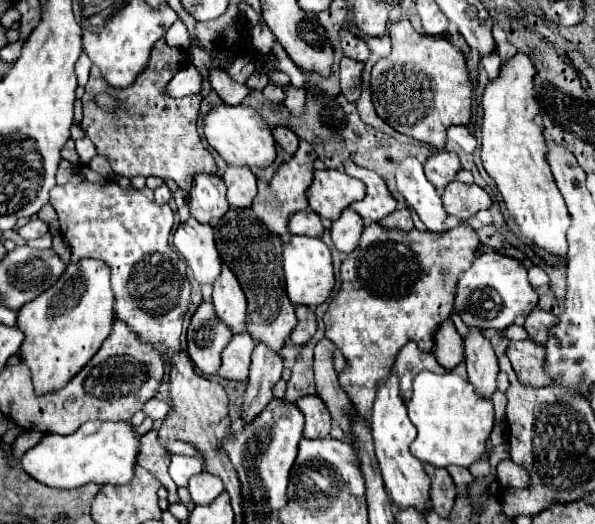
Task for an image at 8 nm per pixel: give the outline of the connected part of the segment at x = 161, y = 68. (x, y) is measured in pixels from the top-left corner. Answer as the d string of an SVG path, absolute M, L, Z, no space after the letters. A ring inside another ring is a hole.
M159 39L153 47L151 53L151 61L149 67L145 69L145 73L141 73L141 77L137 77L135 85L125 87L125 89L113 89L109 83L105 83L105 79L99 75L99 69L93 65L91 67L91 75L89 75L89 83L85 85L85 95L83 95L83 121L81 125L87 131L87 137L93 141L93 145L97 147L97 153L107 157L111 163L111 169L117 175L129 177L133 179L135 175L141 177L161 177L161 179L173 179L179 189L189 191L191 183L193 183L193 175L197 173L215 173L217 165L213 155L205 149L205 145L201 143L201 137L197 133L197 115L199 115L199 105L201 105L201 95L191 95L191 97L181 97L181 99L171 99L161 95L161 91L165 89L165 85L173 79L173 75L185 67L189 63L189 55L185 49L177 49L177 47L169 47L165 43L165 39ZM97 93L109 93L111 97L117 99L117 109L113 113L103 111L97 103L95 97Z

